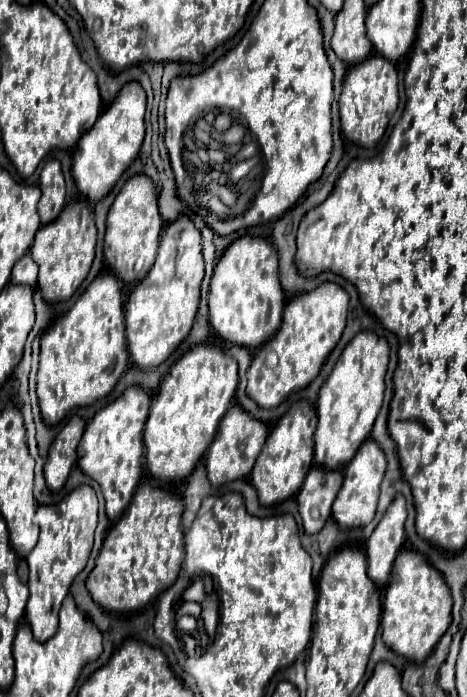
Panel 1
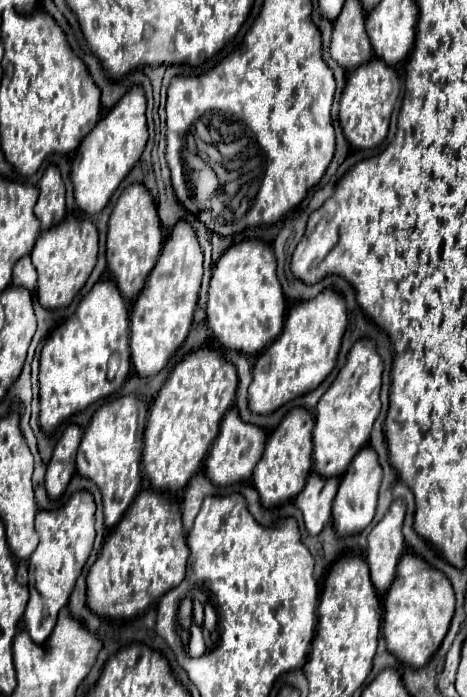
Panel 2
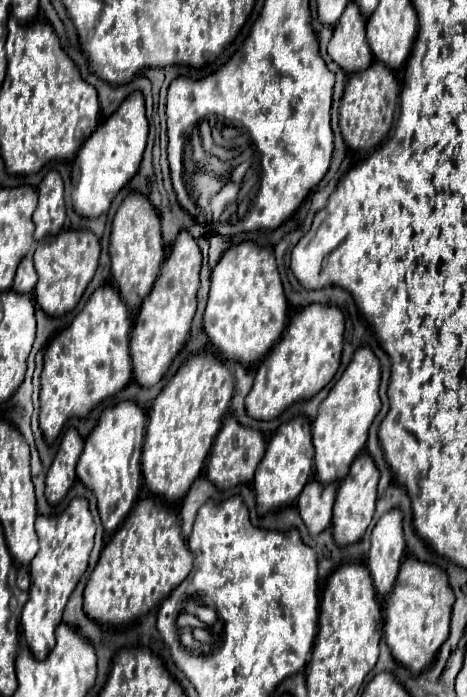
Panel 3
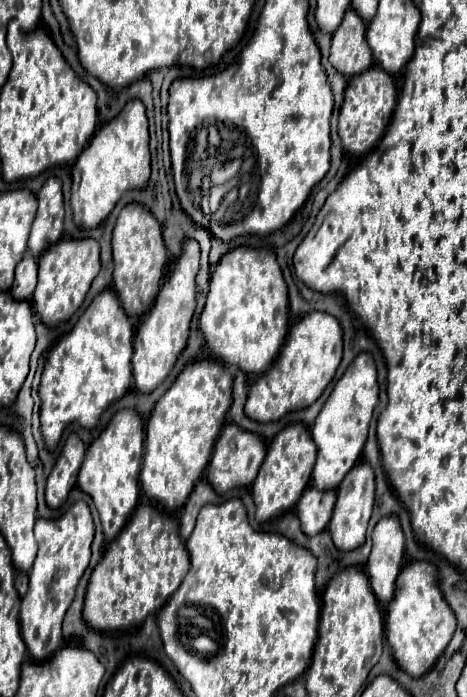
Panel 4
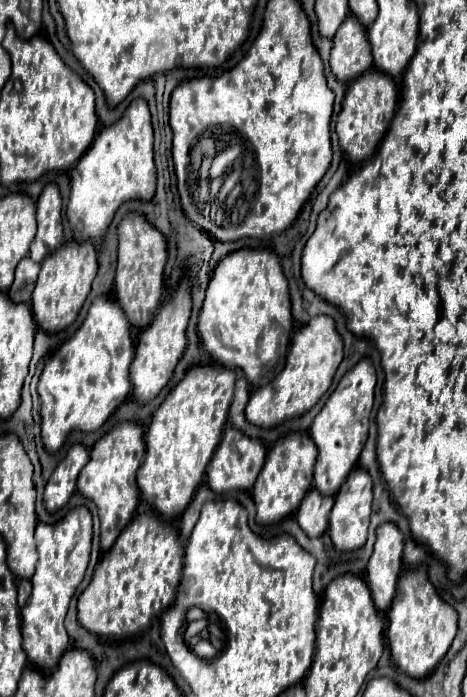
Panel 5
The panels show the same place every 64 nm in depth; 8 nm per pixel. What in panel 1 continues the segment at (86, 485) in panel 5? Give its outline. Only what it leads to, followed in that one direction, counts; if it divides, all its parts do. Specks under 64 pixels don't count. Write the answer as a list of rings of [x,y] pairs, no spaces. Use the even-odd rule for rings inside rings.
[[[138,386],[128,388],[122,394],[120,404],[116,404],[114,400],[112,404],[96,412],[78,444],[78,466],[86,476],[90,476],[100,484],[100,490],[106,498],[106,514],[112,522],[118,520],[126,510],[126,506],[130,504],[142,474],[142,456],[144,456],[142,430],[148,418],[148,408],[150,408],[150,396]]]

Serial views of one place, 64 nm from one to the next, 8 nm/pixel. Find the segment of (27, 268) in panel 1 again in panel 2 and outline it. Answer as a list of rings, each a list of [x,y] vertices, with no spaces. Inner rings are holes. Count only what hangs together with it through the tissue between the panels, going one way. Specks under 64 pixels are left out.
[[[24,256],[18,260],[18,264],[14,268],[14,276],[12,276],[12,286],[26,288],[26,290],[36,288],[36,270],[30,262],[30,256]]]

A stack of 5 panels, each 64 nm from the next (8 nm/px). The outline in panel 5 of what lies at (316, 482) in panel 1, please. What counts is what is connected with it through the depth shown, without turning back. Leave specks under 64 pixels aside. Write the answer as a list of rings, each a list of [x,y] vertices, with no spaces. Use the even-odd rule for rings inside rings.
[[[316,490],[308,492],[308,496],[304,498],[304,504],[300,504],[296,512],[298,524],[306,532],[306,536],[316,538],[326,532],[332,504],[334,504],[334,496],[324,496]]]

